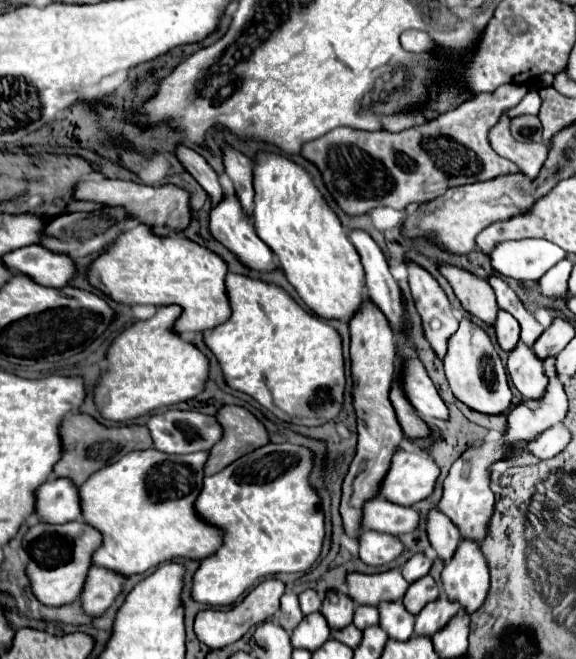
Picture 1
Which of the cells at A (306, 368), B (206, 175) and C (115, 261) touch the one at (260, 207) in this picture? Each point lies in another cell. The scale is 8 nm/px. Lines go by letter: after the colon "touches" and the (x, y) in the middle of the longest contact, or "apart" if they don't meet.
A: touches (320, 316)
B: apart
C: apart

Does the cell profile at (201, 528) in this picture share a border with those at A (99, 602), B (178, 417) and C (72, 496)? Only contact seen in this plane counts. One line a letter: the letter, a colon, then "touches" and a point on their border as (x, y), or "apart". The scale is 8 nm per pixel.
A: touches (111, 569)
B: touches (178, 453)
C: touches (80, 503)

